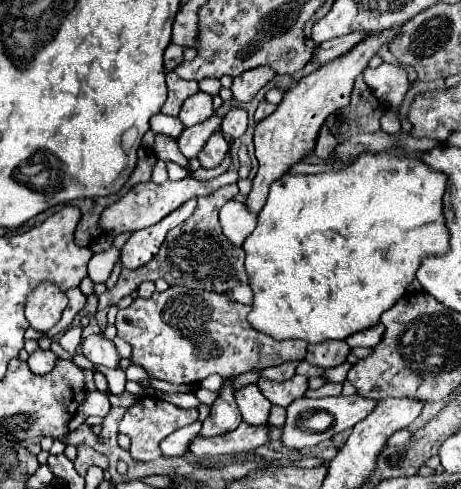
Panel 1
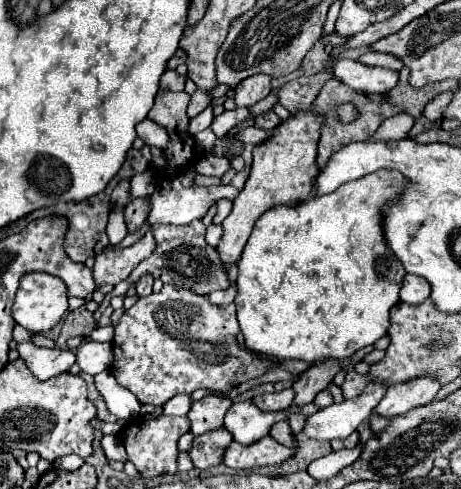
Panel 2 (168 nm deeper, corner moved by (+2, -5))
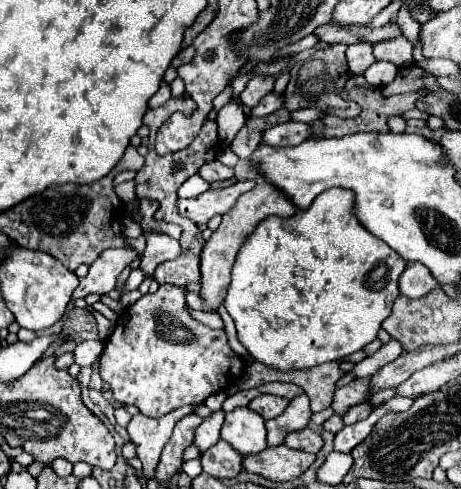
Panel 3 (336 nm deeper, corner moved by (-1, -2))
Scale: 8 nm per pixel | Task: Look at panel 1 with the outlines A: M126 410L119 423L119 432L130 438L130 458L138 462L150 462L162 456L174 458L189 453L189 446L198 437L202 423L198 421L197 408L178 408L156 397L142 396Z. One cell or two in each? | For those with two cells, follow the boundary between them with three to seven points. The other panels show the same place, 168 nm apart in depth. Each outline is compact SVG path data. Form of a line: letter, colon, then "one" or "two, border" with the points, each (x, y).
A: two, border (197, 421), (183, 425), (170, 433), (159, 444), (163, 455)

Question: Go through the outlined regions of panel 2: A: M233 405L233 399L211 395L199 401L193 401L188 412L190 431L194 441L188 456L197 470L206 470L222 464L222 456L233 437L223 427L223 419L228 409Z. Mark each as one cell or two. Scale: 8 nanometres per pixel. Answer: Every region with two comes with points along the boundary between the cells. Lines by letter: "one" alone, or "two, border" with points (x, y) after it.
A: two, border (222, 426), (208, 430), (194, 436)

